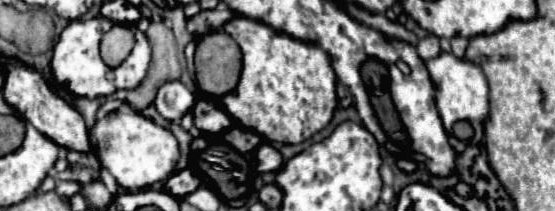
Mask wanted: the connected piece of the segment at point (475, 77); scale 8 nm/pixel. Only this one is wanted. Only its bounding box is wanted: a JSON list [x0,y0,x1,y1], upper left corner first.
[427,52,489,140]

